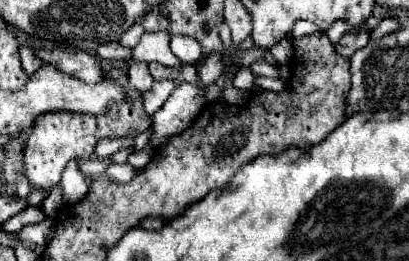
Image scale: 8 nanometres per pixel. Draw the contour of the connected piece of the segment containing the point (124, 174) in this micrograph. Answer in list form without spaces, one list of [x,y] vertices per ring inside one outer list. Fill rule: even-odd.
[[[117,163],[109,165],[109,171],[107,171],[107,179],[109,181],[129,183],[133,177],[135,177],[135,169],[129,163],[125,163],[125,165],[117,165]]]

